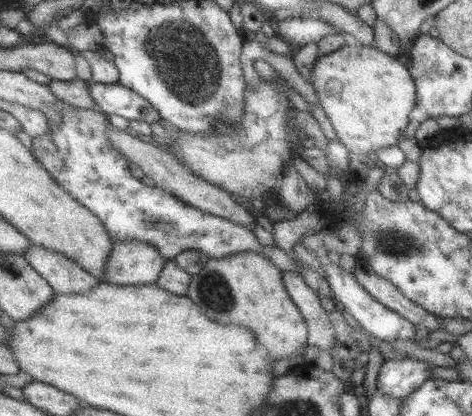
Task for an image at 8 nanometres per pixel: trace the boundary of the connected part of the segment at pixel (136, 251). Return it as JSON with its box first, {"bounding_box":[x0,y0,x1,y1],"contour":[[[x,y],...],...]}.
{"bounding_box":[103,240,167,285],"contour":[[[139,240],[116,242],[103,282],[117,285],[158,284],[167,259],[154,245]]]}

